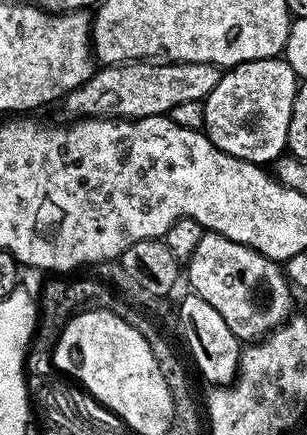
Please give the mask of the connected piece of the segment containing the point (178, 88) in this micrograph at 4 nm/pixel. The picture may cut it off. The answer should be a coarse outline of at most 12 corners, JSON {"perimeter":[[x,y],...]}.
{"perimeter":[[135,60],[94,71],[63,105],[138,120],[204,101],[222,69]]}

